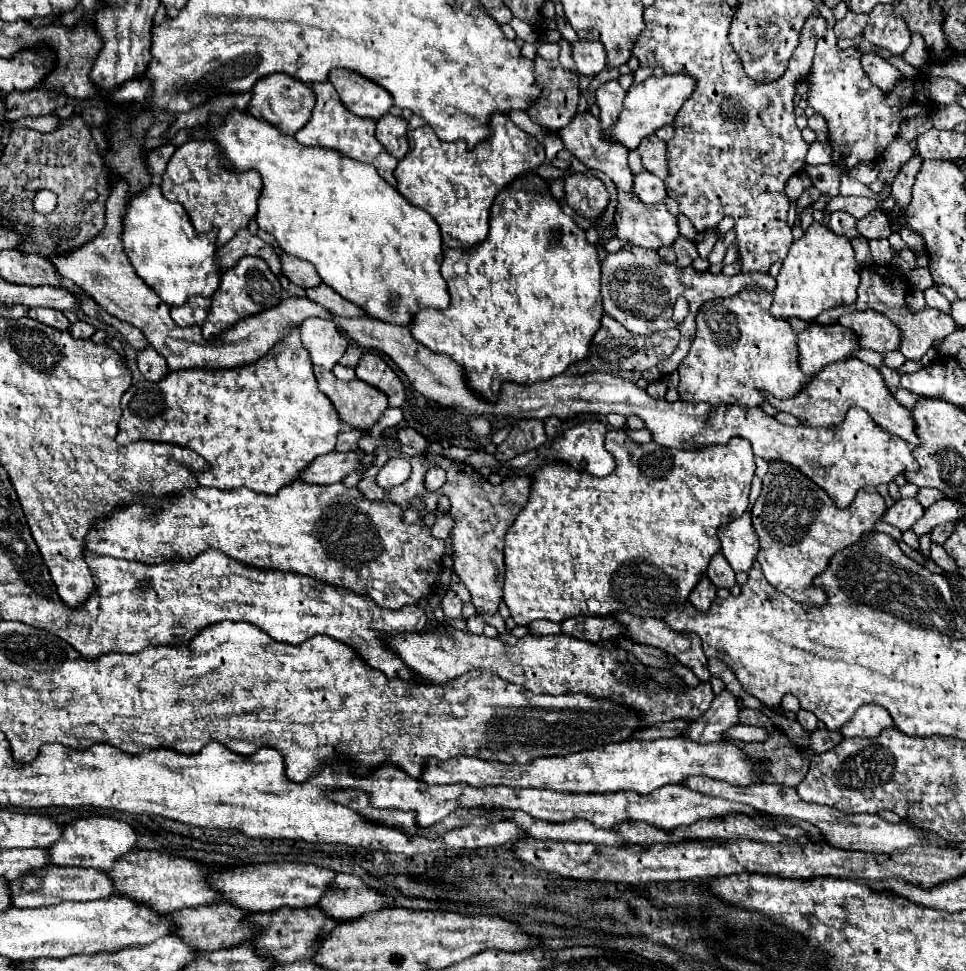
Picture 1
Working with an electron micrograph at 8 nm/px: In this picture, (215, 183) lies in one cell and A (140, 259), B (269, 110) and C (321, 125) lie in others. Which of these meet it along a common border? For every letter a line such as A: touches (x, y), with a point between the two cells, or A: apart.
A: touches (187, 215)
B: apart
C: apart

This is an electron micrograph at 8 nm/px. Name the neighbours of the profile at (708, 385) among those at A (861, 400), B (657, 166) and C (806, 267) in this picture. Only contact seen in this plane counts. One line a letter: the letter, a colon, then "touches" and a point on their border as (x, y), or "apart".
A: touches (787, 397)
B: apart
C: touches (771, 313)

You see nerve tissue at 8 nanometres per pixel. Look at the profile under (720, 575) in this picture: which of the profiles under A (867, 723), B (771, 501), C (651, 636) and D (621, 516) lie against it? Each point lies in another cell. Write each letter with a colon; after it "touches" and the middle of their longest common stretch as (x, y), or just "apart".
A: apart
B: apart
C: apart
D: touches (710, 560)

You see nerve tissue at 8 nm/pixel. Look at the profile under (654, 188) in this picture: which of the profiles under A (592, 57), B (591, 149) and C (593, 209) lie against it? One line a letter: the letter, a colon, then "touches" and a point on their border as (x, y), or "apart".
A: apart
B: touches (633, 183)
C: apart

